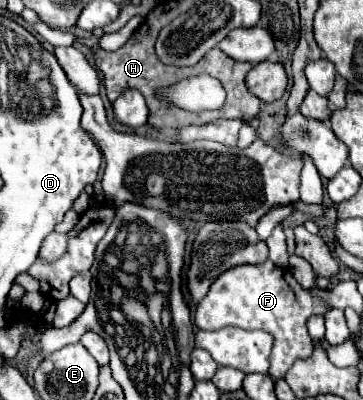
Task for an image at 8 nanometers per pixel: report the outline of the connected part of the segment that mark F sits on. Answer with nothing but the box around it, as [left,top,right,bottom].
[195,261,329,379]

